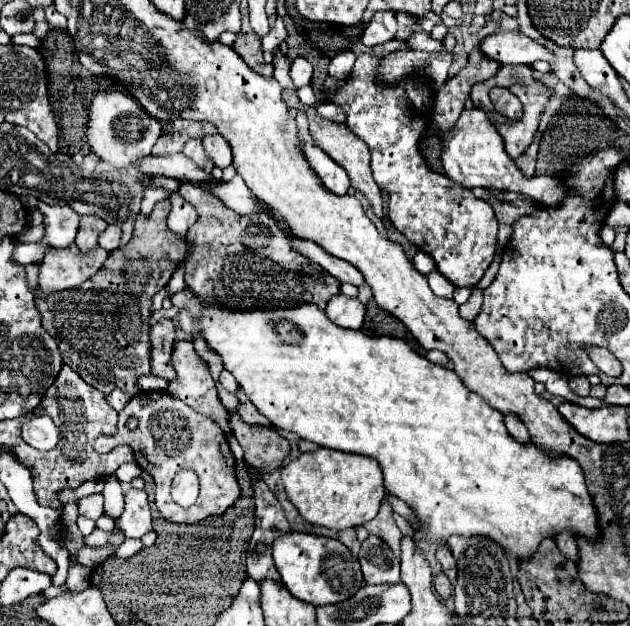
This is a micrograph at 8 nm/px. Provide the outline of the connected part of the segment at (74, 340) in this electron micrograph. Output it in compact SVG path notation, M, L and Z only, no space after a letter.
M163 200L155 204L155 210L149 218L137 216L135 222L135 234L131 242L123 250L115 250L109 254L107 262L103 264L101 272L97 272L93 278L83 282L77 288L53 292L49 296L41 294L39 288L33 290L35 294L35 306L41 314L43 328L57 340L57 346L61 350L63 362L71 366L89 386L97 388L101 394L109 394L113 388L123 390L129 398L139 396L141 390L135 384L135 378L141 374L149 374L149 308L151 298L155 292L159 292L167 282L171 280L177 266L181 266L189 254L189 244L183 236L171 232L167 228L167 216L171 212L171 202Z

